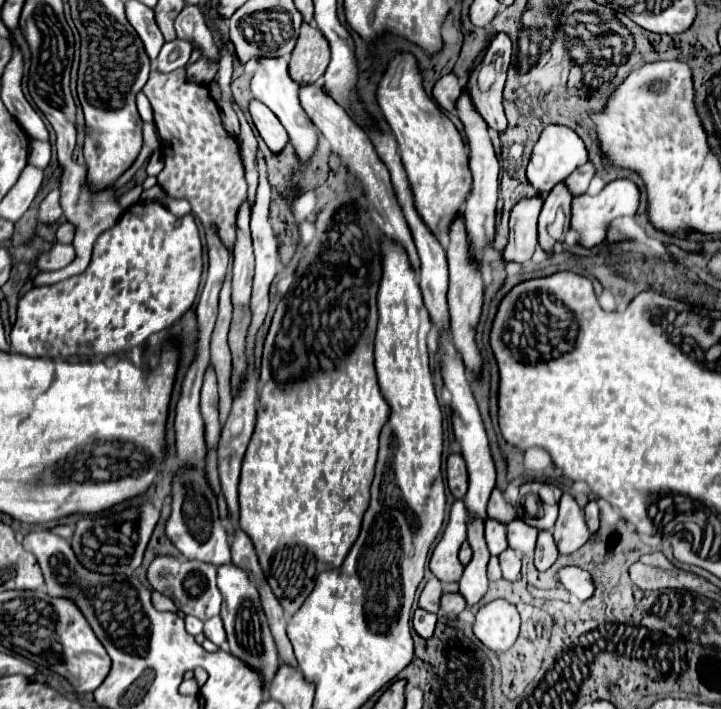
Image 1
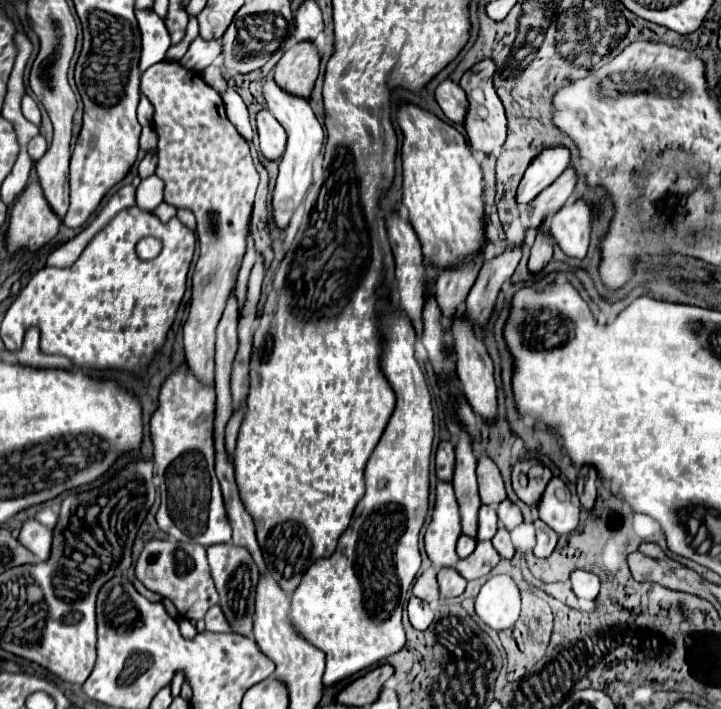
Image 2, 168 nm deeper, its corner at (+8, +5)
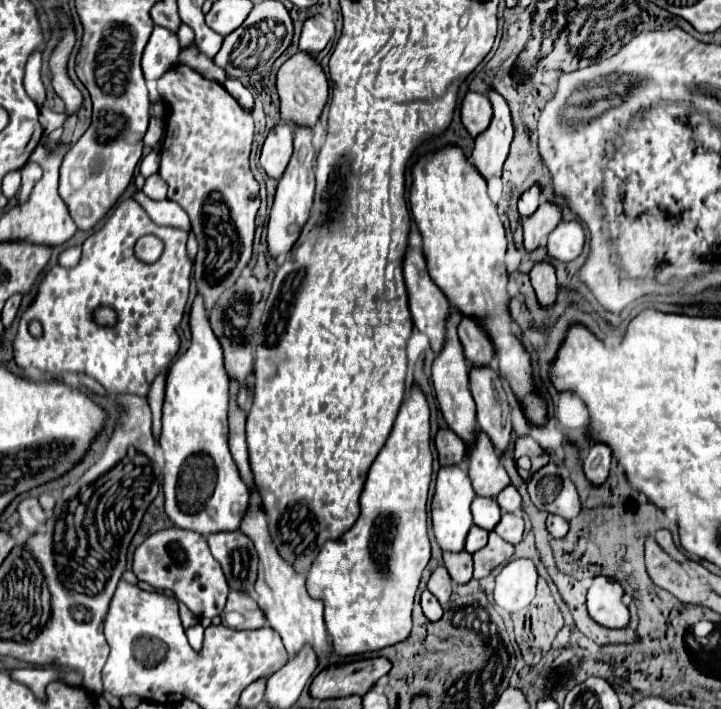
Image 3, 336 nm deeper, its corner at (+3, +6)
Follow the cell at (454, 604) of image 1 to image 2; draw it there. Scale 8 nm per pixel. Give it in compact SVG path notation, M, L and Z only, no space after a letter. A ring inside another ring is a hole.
M441 568L437 574L437 582L439 582L439 592L445 598L455 598L463 594L467 586L467 580L463 580L455 568Z

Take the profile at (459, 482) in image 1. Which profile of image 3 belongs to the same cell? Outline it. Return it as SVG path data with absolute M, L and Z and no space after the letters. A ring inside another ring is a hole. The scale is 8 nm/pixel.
M440 429L434 437L440 465L460 465L466 457L466 445L452 433L452 429Z

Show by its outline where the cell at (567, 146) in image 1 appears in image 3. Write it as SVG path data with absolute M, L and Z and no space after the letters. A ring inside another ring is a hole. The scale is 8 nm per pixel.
M534 185L534 187L528 189L528 191L520 197L520 201L518 201L518 213L520 213L520 217L522 217L522 219L530 217L530 215L538 209L538 205L540 205L540 187Z

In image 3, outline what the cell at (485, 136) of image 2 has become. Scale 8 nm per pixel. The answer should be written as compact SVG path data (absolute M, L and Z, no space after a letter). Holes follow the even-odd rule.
M490 91L488 99L494 107L494 119L490 127L476 137L476 147L470 157L476 171L482 173L486 181L502 173L502 165L508 157L508 147L514 135L508 103L496 91Z

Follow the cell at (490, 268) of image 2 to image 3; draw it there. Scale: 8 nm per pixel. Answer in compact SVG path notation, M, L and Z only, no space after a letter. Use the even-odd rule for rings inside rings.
M464 317L458 325L458 337L464 349L464 357L468 361L468 369L474 367L488 367L494 359L494 349L486 333L480 325L476 325L474 319Z

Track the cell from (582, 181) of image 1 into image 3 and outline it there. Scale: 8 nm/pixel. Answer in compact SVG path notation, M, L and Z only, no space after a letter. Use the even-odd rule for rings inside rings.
M542 201L540 207L532 217L528 217L522 227L524 227L524 249L534 251L538 247L544 247L548 233L560 223L560 209L554 203Z

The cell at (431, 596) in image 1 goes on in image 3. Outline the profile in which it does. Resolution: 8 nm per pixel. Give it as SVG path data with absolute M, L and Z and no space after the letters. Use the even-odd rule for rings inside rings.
M438 567L430 581L428 581L428 589L432 595L436 595L436 599L442 603L442 605L448 605L450 601L450 593L452 593L452 579L446 571L446 567Z

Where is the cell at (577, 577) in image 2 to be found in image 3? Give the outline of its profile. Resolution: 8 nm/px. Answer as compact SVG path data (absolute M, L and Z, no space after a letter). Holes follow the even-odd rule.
M596 577L588 589L590 617L608 629L626 629L630 623L630 609L622 603L624 589L616 579Z

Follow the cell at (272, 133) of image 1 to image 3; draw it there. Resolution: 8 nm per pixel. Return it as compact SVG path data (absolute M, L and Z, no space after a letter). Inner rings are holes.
M280 123L268 133L262 145L260 167L266 171L268 177L280 179L288 167L290 157L292 157L292 127Z

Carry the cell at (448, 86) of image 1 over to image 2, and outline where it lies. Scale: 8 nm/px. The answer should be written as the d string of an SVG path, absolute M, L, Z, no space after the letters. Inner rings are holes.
M443 80L435 90L435 100L451 122L463 122L467 110L467 96L459 84Z

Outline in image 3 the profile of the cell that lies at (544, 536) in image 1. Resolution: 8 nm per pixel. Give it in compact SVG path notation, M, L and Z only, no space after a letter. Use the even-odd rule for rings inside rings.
M548 515L546 527L552 533L552 537L556 537L556 539L560 539L560 537L564 537L568 533L568 521L564 517L560 517L560 515Z

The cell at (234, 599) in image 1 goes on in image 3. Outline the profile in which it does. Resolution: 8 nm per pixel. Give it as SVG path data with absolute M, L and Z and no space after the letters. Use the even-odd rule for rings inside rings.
M212 533L208 545L214 559L222 565L230 589L252 591L258 575L258 553L252 541L242 533Z

